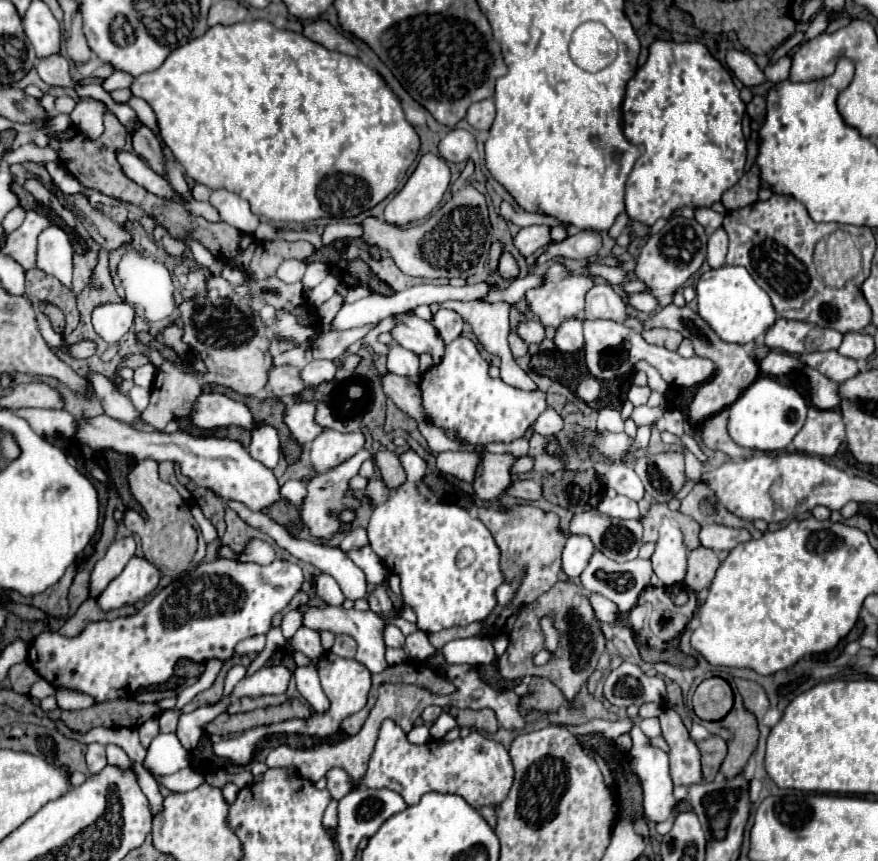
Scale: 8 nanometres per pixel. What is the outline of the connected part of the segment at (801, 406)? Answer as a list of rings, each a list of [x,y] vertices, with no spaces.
[[[760,376],[738,396],[738,400],[728,410],[728,432],[736,444],[756,450],[784,450],[798,434],[798,428],[802,428],[806,422],[808,406],[794,388],[782,386],[770,376]]]

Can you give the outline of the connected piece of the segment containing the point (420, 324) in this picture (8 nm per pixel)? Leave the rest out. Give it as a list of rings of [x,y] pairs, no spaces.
[[[402,316],[402,322],[392,330],[392,336],[400,346],[418,354],[420,376],[433,365],[433,360],[434,364],[442,362],[446,344],[438,336],[438,330],[432,326],[432,322],[426,322],[418,316]]]

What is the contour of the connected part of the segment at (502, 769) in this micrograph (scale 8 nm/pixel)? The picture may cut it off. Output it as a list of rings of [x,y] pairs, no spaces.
[[[384,720],[368,772],[360,786],[390,788],[398,792],[406,804],[418,804],[418,800],[428,792],[458,794],[478,810],[482,806],[498,806],[508,796],[512,782],[514,766],[508,750],[480,732],[470,732],[466,738],[454,742],[430,740],[422,746],[414,746],[408,742],[400,726],[392,720]]]

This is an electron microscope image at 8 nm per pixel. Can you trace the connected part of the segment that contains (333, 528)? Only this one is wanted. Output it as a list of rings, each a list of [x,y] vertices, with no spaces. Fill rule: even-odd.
[[[360,450],[354,458],[338,464],[336,468],[328,470],[326,474],[316,474],[316,476],[306,484],[308,496],[306,496],[304,504],[302,504],[302,520],[304,520],[304,524],[310,528],[312,536],[316,536],[316,538],[332,538],[332,536],[340,530],[340,520],[336,520],[336,518],[330,516],[328,512],[330,512],[330,510],[336,510],[336,512],[338,512],[338,510],[344,510],[344,508],[350,510],[350,508],[356,508],[356,506],[358,506],[358,500],[356,500],[356,498],[348,498],[348,496],[344,496],[344,494],[348,492],[348,480],[358,474],[358,470],[360,470],[360,466],[362,466],[364,460],[372,460],[372,454],[370,454],[368,450]]]

